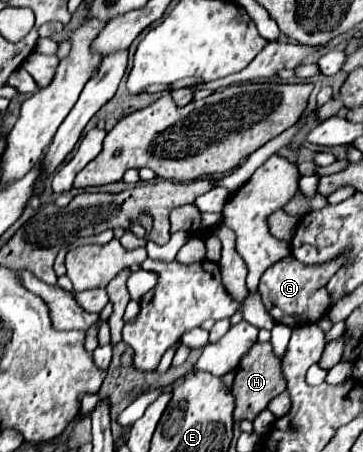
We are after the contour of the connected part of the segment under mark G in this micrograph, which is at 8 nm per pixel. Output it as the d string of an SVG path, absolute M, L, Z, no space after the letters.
M292 255L280 259L272 267L268 267L260 279L258 293L266 311L274 317L276 323L284 323L290 327L310 325L326 313L328 291L326 288L326 263L320 265L304 265L298 263Z

